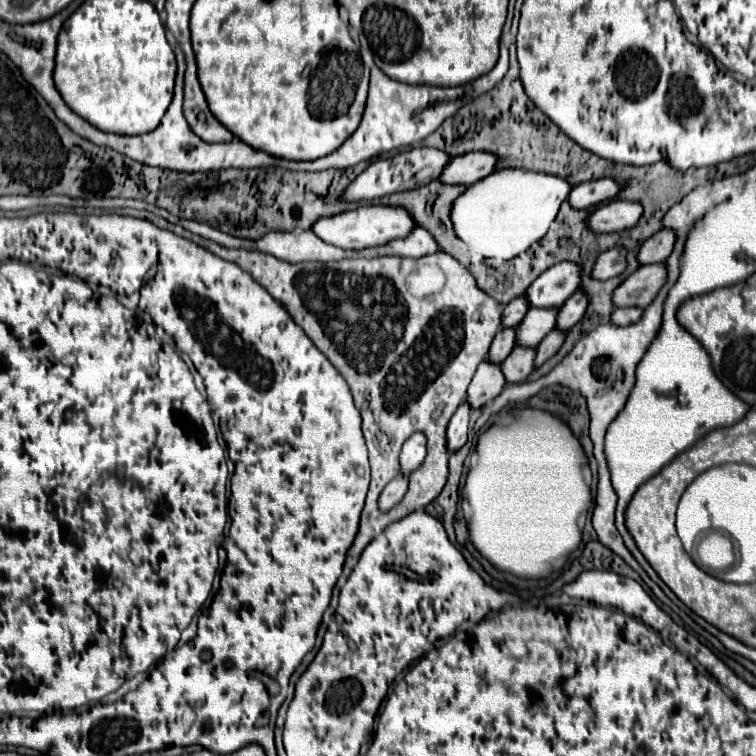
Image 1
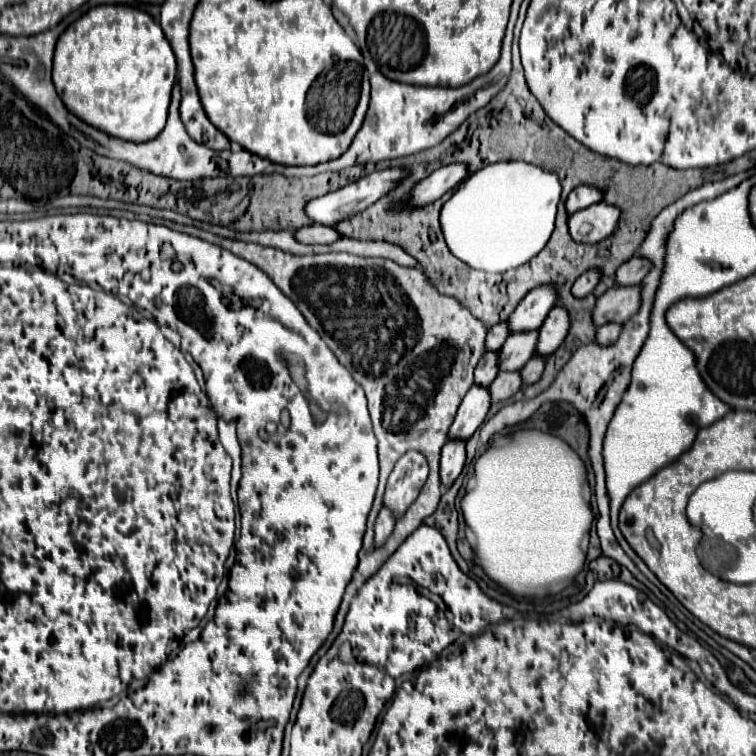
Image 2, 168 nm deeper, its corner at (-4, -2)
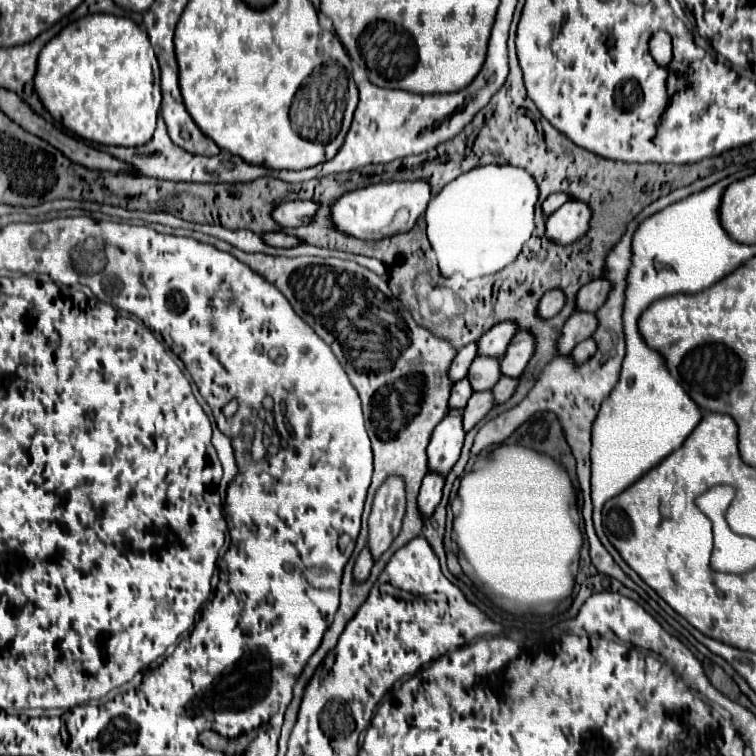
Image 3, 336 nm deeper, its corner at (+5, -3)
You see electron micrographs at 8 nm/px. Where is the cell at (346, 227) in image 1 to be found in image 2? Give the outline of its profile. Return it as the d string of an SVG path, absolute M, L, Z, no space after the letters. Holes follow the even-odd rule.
M309 225L309 227L303 227L295 233L295 239L301 241L301 243L333 243L337 239L341 239L343 235L335 229L335 227L329 227L329 225Z

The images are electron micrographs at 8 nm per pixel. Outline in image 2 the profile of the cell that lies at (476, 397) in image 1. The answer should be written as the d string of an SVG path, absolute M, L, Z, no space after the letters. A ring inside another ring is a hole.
M473 385L463 403L459 405L459 411L457 411L457 417L449 429L449 437L451 439L469 439L475 429L485 421L485 415L491 407L491 393L487 387L481 387L481 385Z

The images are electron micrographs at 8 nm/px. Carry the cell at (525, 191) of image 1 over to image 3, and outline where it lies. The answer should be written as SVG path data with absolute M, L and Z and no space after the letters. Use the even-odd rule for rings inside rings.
M488 164L474 168L446 188L436 194L426 208L426 224L428 224L428 240L438 256L438 268L442 274L460 272L464 278L472 280L478 276L494 274L504 266L512 264L516 256L522 252L522 246L528 242L534 230L534 208L538 202L538 186L530 174L522 168L514 166L498 166Z

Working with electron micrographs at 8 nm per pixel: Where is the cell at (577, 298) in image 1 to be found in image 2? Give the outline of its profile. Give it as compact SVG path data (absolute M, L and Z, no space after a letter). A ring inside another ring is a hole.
M555 305L539 329L537 353L551 355L563 343L563 337L567 337L567 329L569 329L567 309Z

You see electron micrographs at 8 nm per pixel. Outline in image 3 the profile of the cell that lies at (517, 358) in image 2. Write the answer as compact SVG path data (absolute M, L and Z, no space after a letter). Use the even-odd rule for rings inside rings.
M474 358L468 378L470 386L474 386L474 392L490 390L500 378L500 358Z

